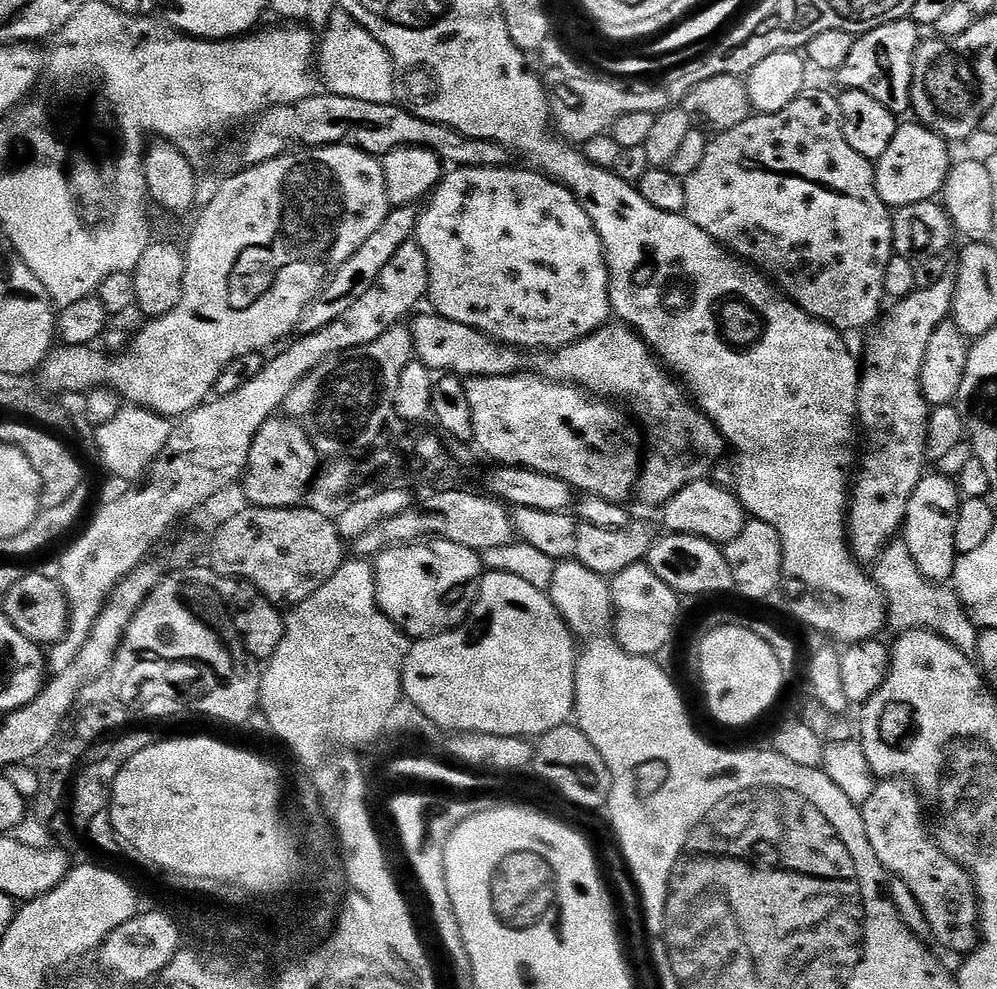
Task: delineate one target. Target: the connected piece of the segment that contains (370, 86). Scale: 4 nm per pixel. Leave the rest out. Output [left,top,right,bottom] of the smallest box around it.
[318,10,389,99]

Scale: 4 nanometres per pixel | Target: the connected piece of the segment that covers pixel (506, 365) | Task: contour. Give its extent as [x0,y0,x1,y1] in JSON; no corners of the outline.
[410,314,521,378]

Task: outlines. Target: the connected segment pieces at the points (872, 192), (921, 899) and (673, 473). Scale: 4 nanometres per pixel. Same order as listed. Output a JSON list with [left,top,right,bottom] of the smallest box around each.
[[683,91,894,334],[862,778,978,953],[535,322,726,506]]

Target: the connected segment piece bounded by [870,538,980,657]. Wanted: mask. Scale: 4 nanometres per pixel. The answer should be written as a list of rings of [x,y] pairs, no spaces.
[[[893,539],[888,547],[881,552],[880,559],[875,561],[873,568],[876,569],[871,569],[870,575],[876,581],[877,586],[880,587],[880,593],[884,595],[887,623],[891,627],[893,624],[897,633],[912,632],[915,628],[924,628],[928,632],[937,632],[939,636],[946,638],[946,642],[950,642],[955,648],[962,650],[962,654],[975,657],[978,638],[980,637],[976,623],[970,619],[964,604],[958,599],[951,587],[941,586],[939,583],[924,577],[922,570],[918,570],[918,566],[914,562],[910,550],[905,546],[903,539]]]

